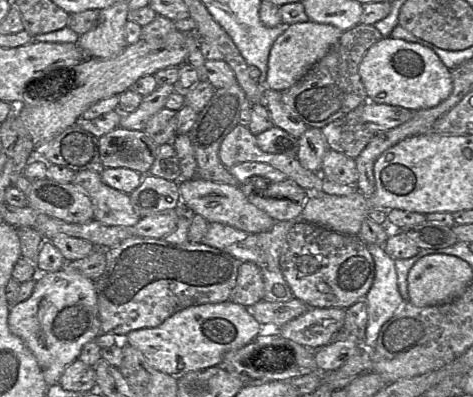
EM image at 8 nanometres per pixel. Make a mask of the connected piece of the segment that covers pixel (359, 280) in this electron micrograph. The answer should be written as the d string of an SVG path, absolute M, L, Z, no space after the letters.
M297 221L287 235L280 267L294 298L309 308L347 309L370 290L375 263L358 235L346 235L305 221Z

